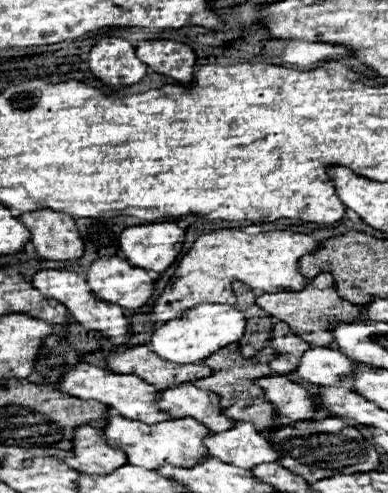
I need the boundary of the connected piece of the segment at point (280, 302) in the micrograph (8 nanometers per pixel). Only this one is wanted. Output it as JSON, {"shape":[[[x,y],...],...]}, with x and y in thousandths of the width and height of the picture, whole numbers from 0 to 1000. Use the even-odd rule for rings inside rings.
{"shape":[[[843,552],[796,568],[786,588],[776,588],[776,592],[735,588],[735,592],[714,592],[714,596],[673,596],[673,600],[662,600],[662,617],[678,629],[688,629],[704,645],[740,653],[750,661],[750,669],[765,682],[776,682],[786,694],[796,694],[802,702],[853,702],[858,698],[858,682],[838,677],[838,673],[848,673],[848,661],[858,653],[915,653],[930,645],[920,621],[874,604],[858,560]],[[817,677],[838,677],[838,682],[817,686]]]}

